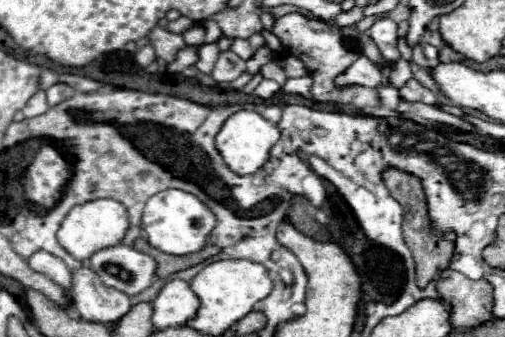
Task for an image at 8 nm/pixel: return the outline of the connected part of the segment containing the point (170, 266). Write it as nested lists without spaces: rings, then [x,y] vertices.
[[[136,239],[136,241],[134,241],[134,247],[136,247],[138,251],[142,251],[142,253],[150,255],[150,257],[158,263],[156,275],[162,277],[162,279],[168,277],[168,275],[172,275],[172,273],[176,273],[176,271],[182,271],[182,269],[188,269],[188,267],[192,267],[192,265],[198,265],[198,263],[206,261],[208,257],[212,257],[212,255],[216,255],[216,253],[220,251],[220,247],[216,247],[216,245],[206,245],[202,251],[196,251],[194,255],[176,257],[176,255],[168,255],[168,253],[162,253],[162,251],[150,247],[148,241],[144,241],[144,239]]]

